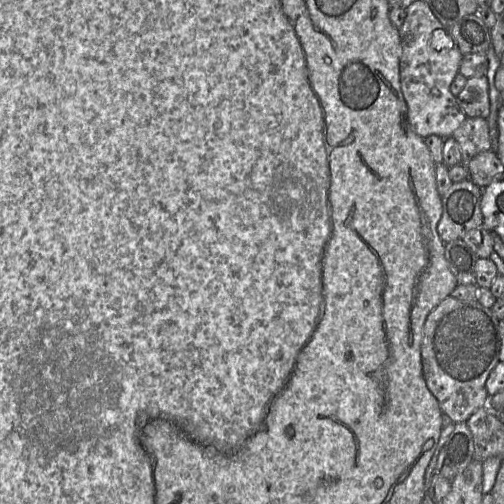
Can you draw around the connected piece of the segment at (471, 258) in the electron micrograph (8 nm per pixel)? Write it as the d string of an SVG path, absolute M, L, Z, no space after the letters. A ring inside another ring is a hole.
M462 238L444 244L445 258L458 285L475 285L475 264L479 259L476 253Z

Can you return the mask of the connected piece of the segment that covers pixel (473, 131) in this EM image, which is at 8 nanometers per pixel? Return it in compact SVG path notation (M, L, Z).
M467 117L452 136L459 144L462 153L461 164L465 167L477 154L491 150L488 120L480 117Z

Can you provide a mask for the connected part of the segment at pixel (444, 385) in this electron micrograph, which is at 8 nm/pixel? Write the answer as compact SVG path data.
M451 295L447 296L440 304L438 304L427 316L424 327L423 336L421 342L421 363L422 373L426 381L426 386L433 396L437 399L439 407L442 413L448 415L454 423L467 422L469 417L480 408L488 406L489 398L485 384L490 372L495 368L499 361L499 352L501 346L501 339L499 334L499 320L492 312L491 308L484 307L478 300L463 301L458 300Z

